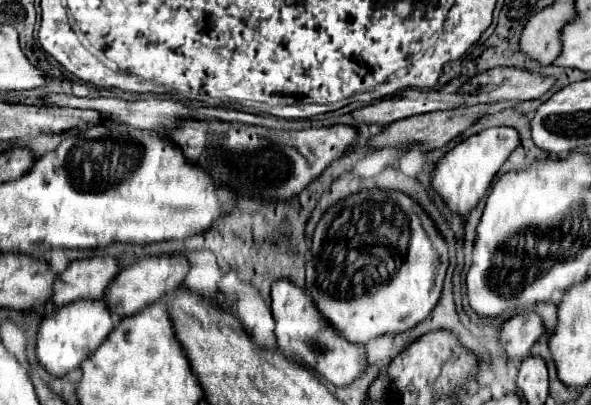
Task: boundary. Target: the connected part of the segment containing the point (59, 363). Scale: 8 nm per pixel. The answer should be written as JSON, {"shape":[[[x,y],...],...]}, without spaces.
{"shape":[[[76,300],[72,304],[60,306],[54,312],[46,312],[38,336],[36,336],[36,360],[44,366],[52,376],[66,376],[72,370],[80,368],[80,364],[92,356],[92,352],[106,340],[108,332],[112,332],[114,318],[102,300]]]}

